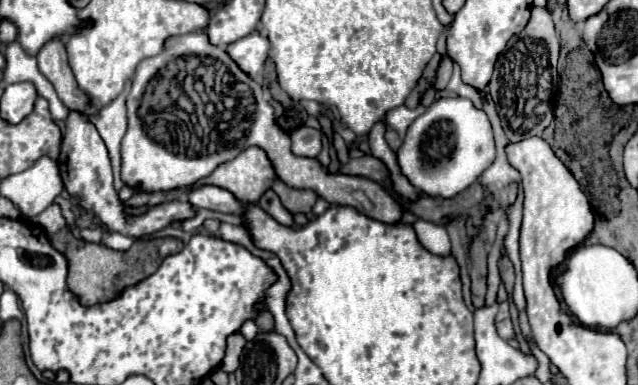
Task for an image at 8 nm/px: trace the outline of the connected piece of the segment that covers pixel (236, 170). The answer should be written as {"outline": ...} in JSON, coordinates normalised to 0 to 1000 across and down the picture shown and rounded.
{"outline":[[[393,379],[362,421],[340,431],[334,452],[312,468],[312,478],[334,478],[353,488],[365,499],[371,519],[400,530],[409,514],[409,504],[418,488],[425,488],[428,468],[431,468],[431,442],[418,400],[409,384]]]}

